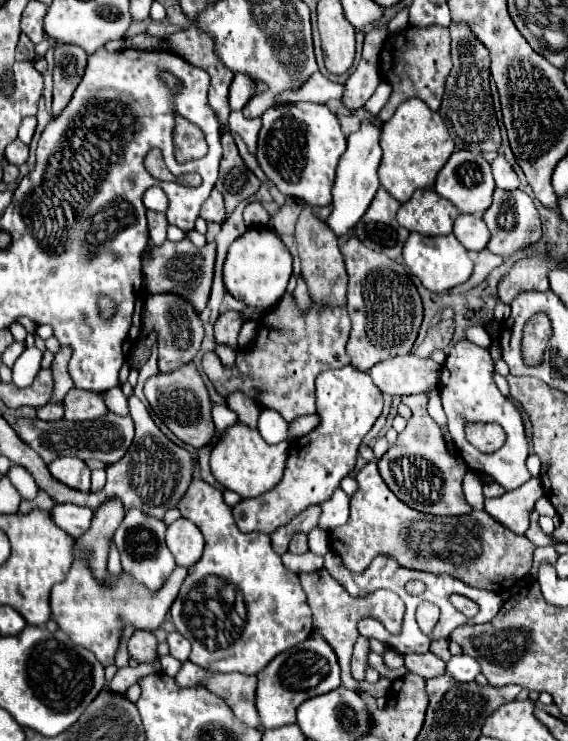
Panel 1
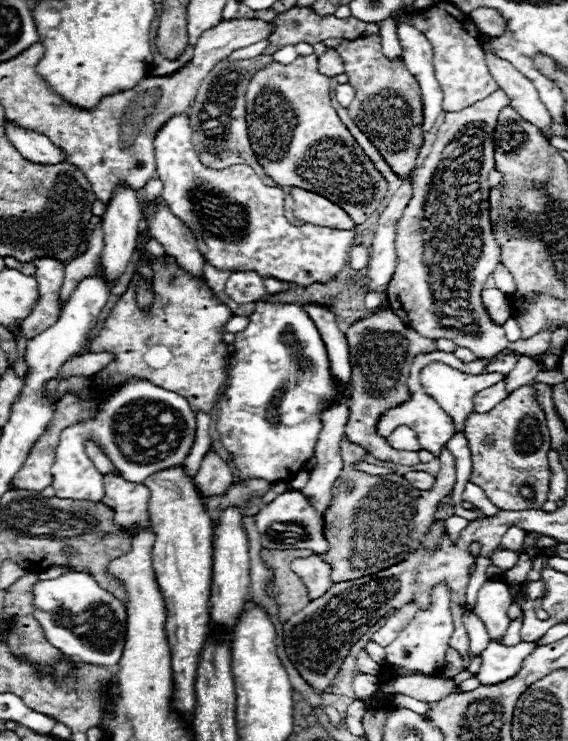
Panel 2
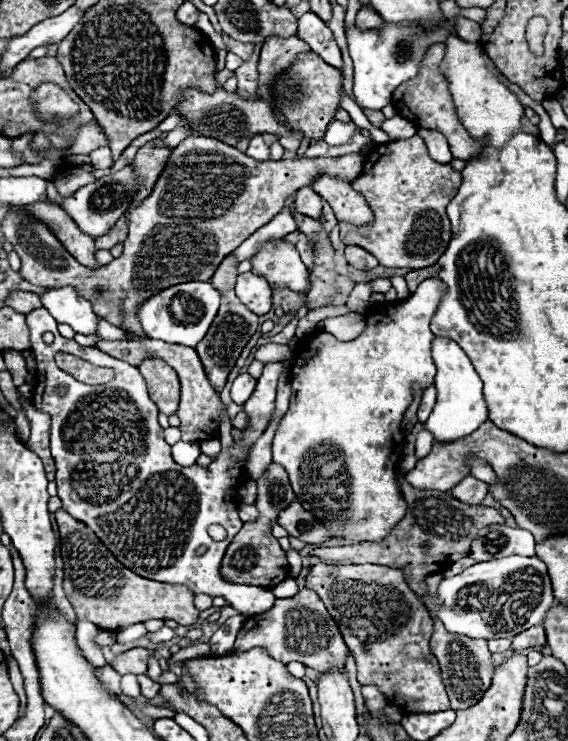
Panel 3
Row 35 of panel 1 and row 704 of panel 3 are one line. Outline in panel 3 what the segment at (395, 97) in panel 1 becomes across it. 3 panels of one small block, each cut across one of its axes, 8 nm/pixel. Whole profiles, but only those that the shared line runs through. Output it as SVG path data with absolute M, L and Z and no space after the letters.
M320 562L314 568L310 568L310 574L306 578L306 588L318 592L330 616L340 626L344 642L350 648L350 654L356 658L360 684L376 684L380 692L390 700L390 704L400 706L406 714L408 712L438 712L438 710L450 708L450 702L448 702L448 696L440 678L438 660L430 652L430 636L432 636L434 620L428 608L424 606L424 602L420 600L420 596L416 596L408 588L402 570L376 566L376 564L324 564Z

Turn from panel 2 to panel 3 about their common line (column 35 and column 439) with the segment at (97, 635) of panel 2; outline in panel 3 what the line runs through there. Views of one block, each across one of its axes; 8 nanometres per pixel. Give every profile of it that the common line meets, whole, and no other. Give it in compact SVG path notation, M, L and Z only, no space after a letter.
M508 556L498 560L486 560L478 562L470 568L466 568L462 574L456 574L452 578L444 578L438 586L436 600L430 600L428 596L422 598L428 610L438 616L446 630L452 634L464 634L470 638L512 638L518 632L524 632L526 628L532 628L534 624L542 624L546 612L552 608L552 586L546 572L546 564L536 556Z

